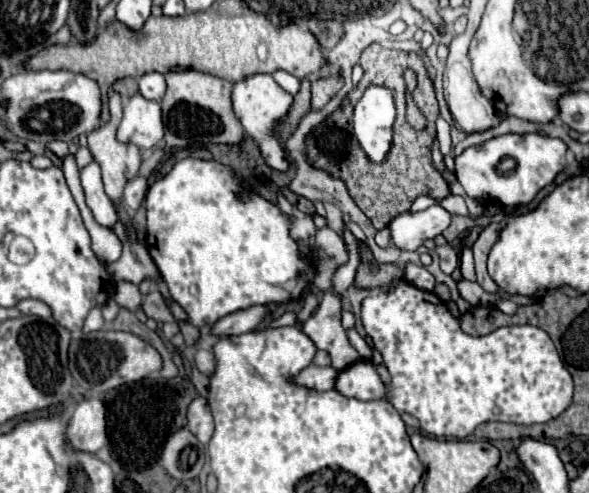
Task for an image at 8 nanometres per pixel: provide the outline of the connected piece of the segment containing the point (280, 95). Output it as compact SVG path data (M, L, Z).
M257 74L253 78L247 78L243 82L235 82L233 84L233 110L235 116L241 120L245 134L251 136L251 140L259 146L261 156L265 160L267 166L285 172L289 168L289 160L285 154L283 144L277 138L277 130L283 124L283 118L287 116L287 112L291 110L293 104L293 96L289 92L285 92L269 74Z

